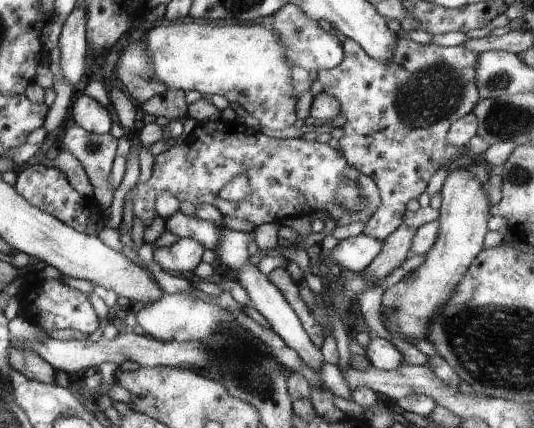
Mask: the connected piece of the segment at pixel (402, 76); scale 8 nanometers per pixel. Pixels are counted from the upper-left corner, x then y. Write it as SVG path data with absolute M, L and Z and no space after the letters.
M400 33L400 35L398 37L398 43L396 43L396 45L394 47L393 58L391 59L391 62L389 64L387 64L386 62L381 62L379 59L376 59L373 56L371 56L365 50L365 48L363 48L361 46L361 44L356 43L354 40L351 40L350 38L345 38L343 40L343 42L345 43L345 45L344 45L344 47L345 47L345 61L340 63L340 65L337 65L335 68L332 68L329 70L320 70L318 73L318 77L319 77L319 80L325 85L324 91L326 93L332 94L333 96L336 96L339 99L340 111L341 111L340 114L346 115L347 121L341 127L341 129L343 130L345 135L344 135L344 137L342 137L342 139L340 139L340 146L342 147L342 149L340 151L342 151L345 154L346 159L348 159L349 162L351 164L353 164L354 167L357 167L361 172L365 173L367 176L370 176L373 180L375 180L377 182L377 187L380 189L380 192L381 192L381 205L380 205L380 207L378 207L378 210L370 216L370 219L368 219L368 221L366 222L366 226L365 226L362 233L367 233L368 235L371 235L372 237L375 237L375 238L378 238L379 240L384 241L404 221L405 209L406 209L405 207L407 206L407 204L413 199L418 199L419 195L426 190L427 183L428 183L428 180L430 179L430 177L432 175L434 175L434 173L436 173L436 171L438 171L438 169L440 167L442 167L443 165L446 165L446 164L450 164L454 160L456 160L462 156L465 156L465 155L470 155L471 157L474 157L475 160L478 157L478 156L472 156L471 154L468 154L465 146L456 147L456 146L448 143L447 135L448 135L449 127L452 126L453 123L457 121L457 119L460 119L462 116L468 115L474 109L474 106L478 102L481 101L480 88L478 87L478 84L477 84L477 61L478 61L480 54L478 52L475 52L474 50L469 50L467 47L464 47L464 46L442 47L442 46L437 46L436 44L417 43L417 42L414 42L413 40L411 40L410 38L408 38L405 34Z

